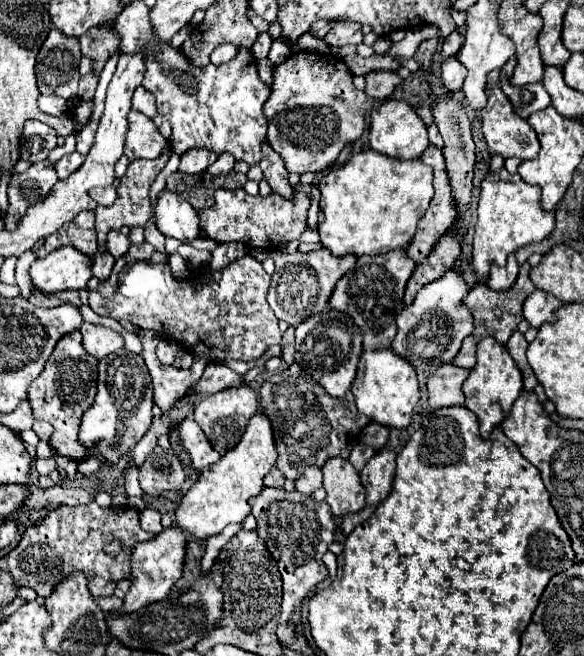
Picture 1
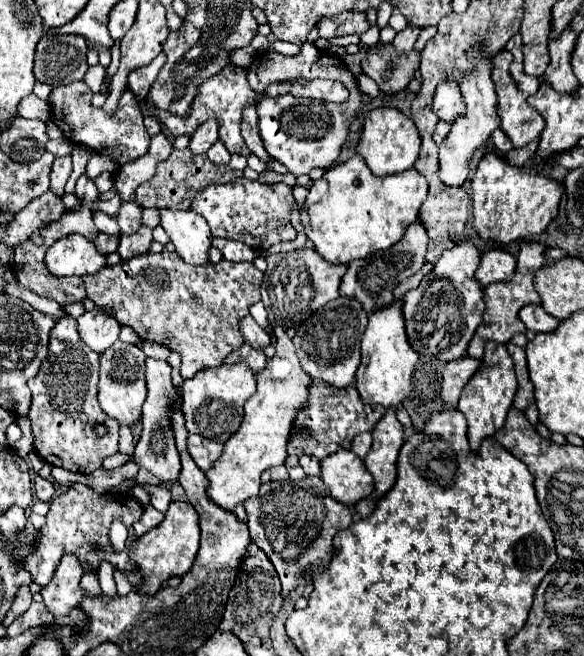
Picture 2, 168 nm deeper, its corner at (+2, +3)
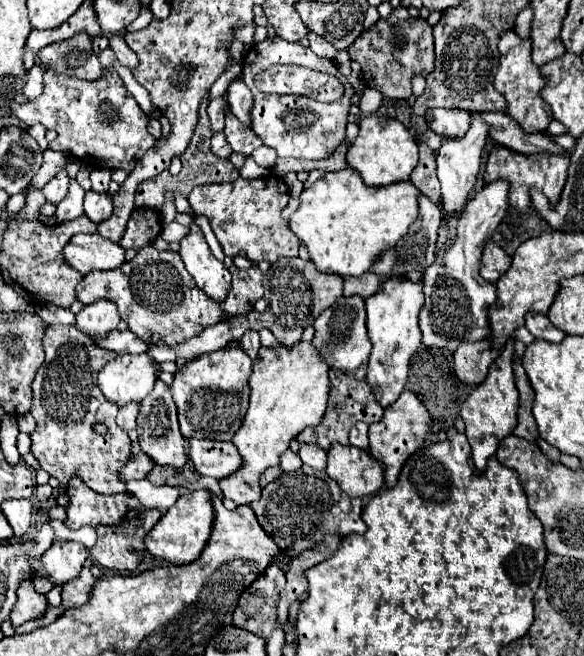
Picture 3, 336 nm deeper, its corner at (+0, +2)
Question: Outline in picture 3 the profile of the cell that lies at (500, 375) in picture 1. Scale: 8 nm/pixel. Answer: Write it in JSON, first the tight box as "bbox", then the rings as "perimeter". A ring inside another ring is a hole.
{"bbox":[461,340,519,472],"perimeter":[[[509,340],[499,354],[499,358],[491,364],[489,374],[483,384],[479,384],[471,396],[461,406],[461,418],[465,422],[465,436],[471,446],[471,458],[479,472],[485,470],[485,464],[491,456],[495,456],[497,446],[501,444],[501,438],[507,438],[513,434],[517,426],[517,408],[519,408],[519,392],[515,388],[513,378],[513,340]]]}

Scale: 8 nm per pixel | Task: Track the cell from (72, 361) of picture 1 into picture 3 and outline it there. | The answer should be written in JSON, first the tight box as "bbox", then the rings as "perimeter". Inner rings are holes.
{"bbox":[31,326,131,494],"perimeter":[[[47,326],[45,336],[43,336],[43,350],[45,350],[45,362],[37,370],[35,380],[33,380],[33,406],[31,406],[31,416],[37,422],[35,432],[31,434],[31,454],[39,462],[39,466],[55,476],[63,486],[69,484],[69,480],[77,474],[91,490],[99,494],[121,494],[125,490],[125,482],[119,476],[119,470],[127,464],[131,458],[131,440],[125,430],[121,430],[115,424],[115,416],[119,406],[115,402],[109,402],[101,390],[97,388],[97,374],[99,370],[113,360],[117,354],[109,350],[101,350],[93,344],[89,336],[85,336],[81,330],[75,326]],[[95,424],[105,424],[107,434],[95,434],[93,426]]]}

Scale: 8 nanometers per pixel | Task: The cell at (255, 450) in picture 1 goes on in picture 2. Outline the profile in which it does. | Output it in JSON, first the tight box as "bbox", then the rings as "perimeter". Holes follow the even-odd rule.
{"bbox":[205,327,311,511],"perimeter":[[[283,327],[273,329],[277,335],[275,357],[267,359],[267,367],[257,375],[257,393],[245,403],[245,417],[239,431],[225,443],[223,455],[215,465],[205,473],[209,479],[207,495],[215,505],[233,511],[235,505],[259,493],[261,473],[269,467],[283,465],[287,459],[287,441],[291,433],[291,421],[297,411],[307,403],[307,385],[311,383],[309,375],[301,369],[295,347],[285,335]]]}

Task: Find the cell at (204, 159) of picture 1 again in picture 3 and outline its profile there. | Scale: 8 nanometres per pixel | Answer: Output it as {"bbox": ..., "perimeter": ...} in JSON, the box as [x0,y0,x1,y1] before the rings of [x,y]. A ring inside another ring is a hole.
{"bbox":[207,96,227,132],"perimeter":[[[219,96],[219,98],[213,98],[211,102],[209,102],[209,108],[207,108],[207,112],[209,112],[209,118],[211,118],[211,126],[213,126],[213,132],[219,132],[219,130],[223,130],[223,120],[225,120],[225,110],[227,110],[227,100],[223,98],[223,96]]]}

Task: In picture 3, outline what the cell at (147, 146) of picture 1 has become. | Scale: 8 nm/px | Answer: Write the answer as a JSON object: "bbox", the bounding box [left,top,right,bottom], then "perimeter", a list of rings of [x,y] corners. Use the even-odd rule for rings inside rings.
{"bbox":[9,66,155,172],"perimeter":[[[113,66],[105,68],[97,82],[85,82],[65,74],[53,74],[49,70],[43,76],[43,94],[39,98],[25,104],[11,100],[9,108],[25,126],[41,122],[47,130],[55,130],[57,138],[49,144],[49,148],[69,154],[81,162],[105,164],[97,168],[121,168],[131,172],[139,158],[155,142],[155,138],[147,132],[149,116],[137,106]]]}

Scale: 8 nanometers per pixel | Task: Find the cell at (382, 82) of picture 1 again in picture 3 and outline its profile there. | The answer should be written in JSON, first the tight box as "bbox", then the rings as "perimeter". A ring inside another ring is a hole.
{"bbox":[349,6,435,100],"perimeter":[[[405,6],[393,8],[387,18],[379,18],[375,26],[365,30],[353,46],[349,46],[351,60],[359,62],[363,80],[369,88],[375,88],[383,98],[407,100],[411,96],[411,78],[429,76],[433,72],[435,52],[431,26],[423,18],[411,18]]]}

